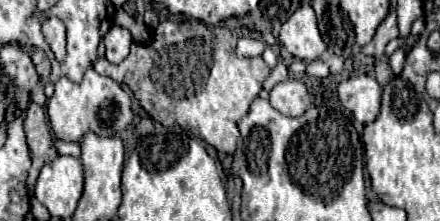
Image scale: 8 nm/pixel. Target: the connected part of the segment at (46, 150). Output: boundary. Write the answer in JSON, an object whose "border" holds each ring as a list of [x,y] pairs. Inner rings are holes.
{"border":[[[38,104],[28,106],[28,114],[24,120],[24,132],[26,132],[28,148],[32,154],[32,168],[28,172],[28,190],[32,192],[40,168],[58,156],[54,148],[54,138],[48,128],[48,118],[42,106]]]}

